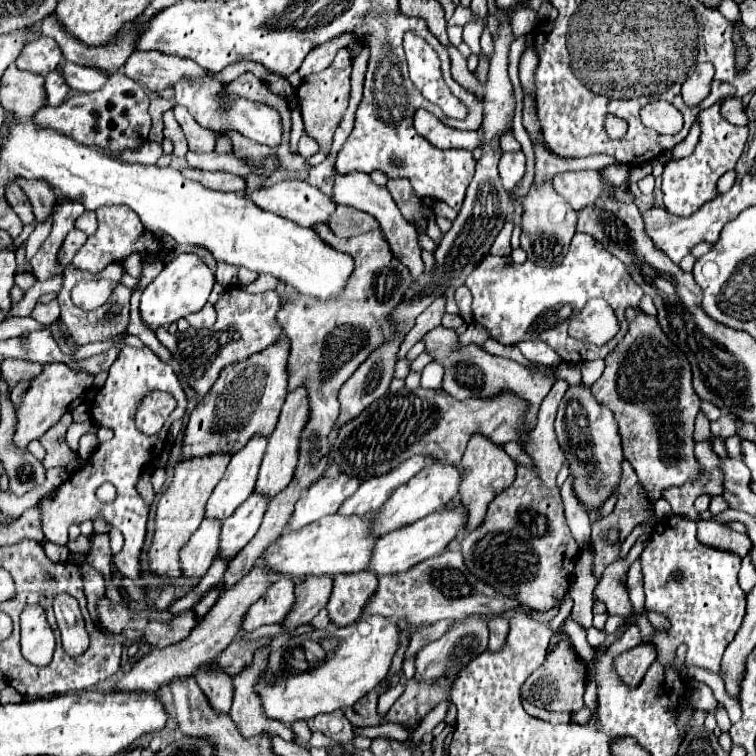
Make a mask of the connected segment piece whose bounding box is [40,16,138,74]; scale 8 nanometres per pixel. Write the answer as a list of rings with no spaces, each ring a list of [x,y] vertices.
[[[50,16],[50,20],[44,20],[40,24],[40,30],[44,36],[50,36],[58,42],[66,60],[76,62],[80,66],[98,68],[104,74],[114,74],[124,66],[128,56],[134,52],[134,44],[136,44],[134,38],[138,36],[138,28],[136,28],[134,32],[120,36],[112,46],[86,48],[86,44],[78,44],[78,40],[74,40],[72,36],[66,36],[66,32],[58,28],[58,20],[54,20],[54,16]]]

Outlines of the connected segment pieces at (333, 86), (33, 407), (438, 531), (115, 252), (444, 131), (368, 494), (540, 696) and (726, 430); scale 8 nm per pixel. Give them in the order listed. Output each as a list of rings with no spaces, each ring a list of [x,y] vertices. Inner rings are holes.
[[[342,48],[342,50],[338,50],[334,62],[326,70],[322,70],[318,74],[310,74],[298,86],[298,104],[300,104],[300,112],[304,114],[306,134],[310,138],[314,138],[324,152],[330,150],[334,128],[338,126],[338,120],[342,120],[342,116],[346,112],[346,100],[350,98],[350,70],[352,70],[350,52],[346,52],[346,48]]]
[[[48,364],[44,366],[44,372],[32,380],[30,392],[22,398],[22,408],[18,408],[18,428],[14,434],[14,442],[22,448],[28,446],[30,440],[40,438],[48,428],[52,428],[64,412],[68,412],[72,406],[80,404],[88,388],[92,386],[92,376],[74,372],[66,364]]]
[[[458,504],[456,510],[444,508],[442,512],[434,512],[430,516],[424,516],[422,520],[418,520],[406,528],[400,528],[398,532],[390,532],[390,536],[382,536],[382,540],[378,540],[372,550],[372,558],[370,558],[368,568],[378,576],[406,572],[414,564],[444,552],[446,546],[464,532],[464,524],[466,524],[466,512],[464,512],[462,504]]]
[[[98,208],[96,218],[98,218],[98,230],[92,236],[88,236],[84,246],[72,258],[74,268],[86,270],[90,274],[100,274],[110,262],[122,262],[132,252],[138,252],[140,238],[146,234],[146,228],[138,220],[138,214],[130,212],[130,208]]]
[[[418,110],[414,114],[414,128],[422,138],[426,138],[436,148],[466,148],[466,150],[474,150],[474,148],[480,146],[478,132],[454,130],[454,128],[442,124],[428,110]]]
[[[414,456],[414,460],[402,462],[394,472],[388,472],[386,476],[376,476],[370,480],[364,480],[360,488],[342,502],[338,514],[342,516],[366,516],[370,512],[376,512],[382,506],[382,500],[394,492],[394,488],[406,484],[414,472],[420,472],[426,464],[432,464],[434,460],[426,460],[426,456]]]
[[[560,642],[558,648],[546,658],[546,662],[534,674],[528,676],[520,694],[538,708],[574,714],[584,708],[584,700],[582,700],[584,690],[586,690],[586,664],[580,660],[576,652],[572,652],[568,642]]]
[[[722,414],[718,420],[710,422],[710,430],[714,436],[720,436],[720,438],[728,438],[732,434],[736,434],[736,422],[732,416],[726,416]]]

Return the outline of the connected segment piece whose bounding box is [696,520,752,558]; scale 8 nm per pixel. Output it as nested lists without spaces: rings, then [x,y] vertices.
[[[698,520],[696,524],[698,524],[698,540],[706,546],[712,546],[724,552],[734,552],[740,558],[744,558],[752,548],[752,542],[746,534],[734,532],[722,522]]]

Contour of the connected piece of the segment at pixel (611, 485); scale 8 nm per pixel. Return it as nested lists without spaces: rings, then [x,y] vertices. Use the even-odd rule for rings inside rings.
[[[570,386],[558,406],[558,416],[556,416],[556,436],[560,442],[562,452],[568,458],[572,476],[574,476],[574,492],[580,498],[580,502],[590,510],[590,508],[600,508],[604,500],[618,488],[620,480],[620,464],[622,464],[622,444],[620,444],[620,434],[618,434],[618,424],[610,410],[602,404],[596,402],[594,394],[590,392],[590,386]]]

